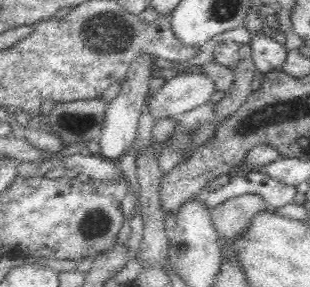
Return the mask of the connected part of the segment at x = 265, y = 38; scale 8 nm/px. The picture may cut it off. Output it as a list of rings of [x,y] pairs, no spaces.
[[[267,29],[256,30],[250,36],[249,43],[251,44],[253,60],[258,72],[257,78],[261,78],[261,74],[268,74],[270,70],[281,70],[287,58],[286,48],[274,41],[269,36]]]

